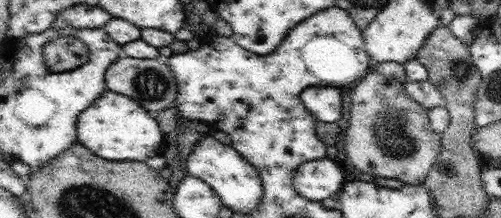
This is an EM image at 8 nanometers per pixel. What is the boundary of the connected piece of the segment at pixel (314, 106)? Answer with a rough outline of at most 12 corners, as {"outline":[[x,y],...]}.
{"outline":[[312,86],[300,97],[317,121],[342,115],[342,91]]}

